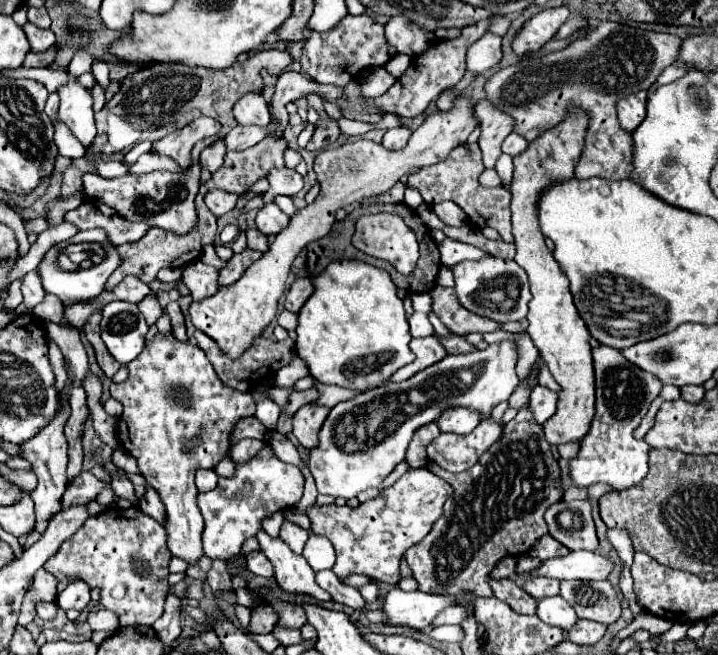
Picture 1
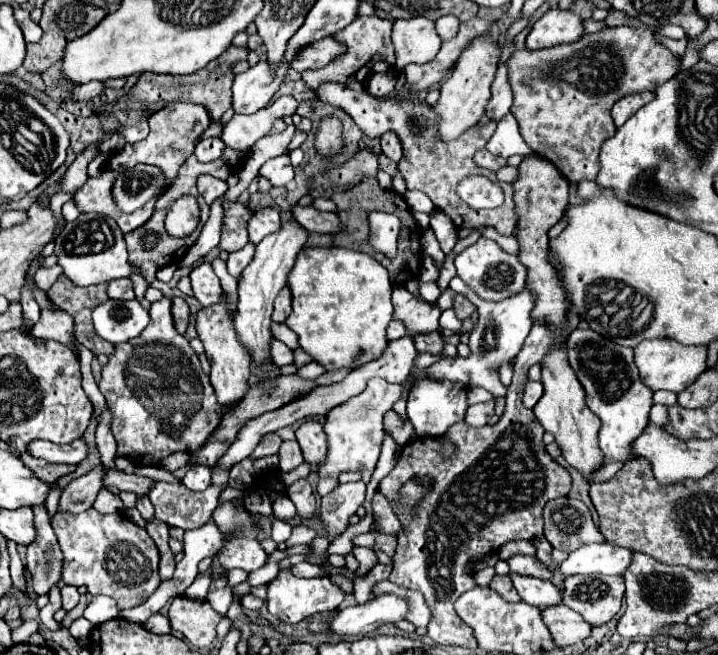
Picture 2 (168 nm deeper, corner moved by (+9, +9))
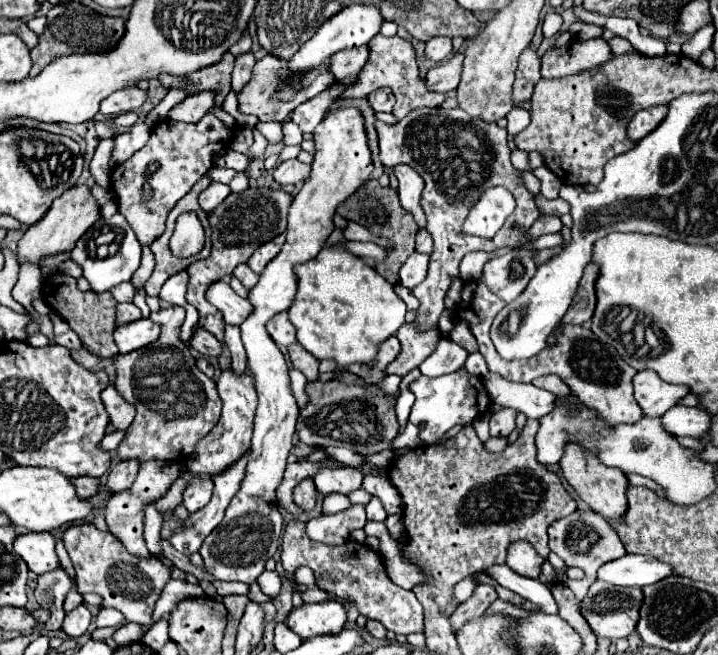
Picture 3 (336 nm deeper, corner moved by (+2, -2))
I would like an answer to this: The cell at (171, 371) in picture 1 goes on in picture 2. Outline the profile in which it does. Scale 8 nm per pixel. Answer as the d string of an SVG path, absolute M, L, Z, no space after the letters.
M166 297L152 303L150 323L140 333L140 337L116 345L114 355L108 357L108 365L102 369L102 381L98 387L112 409L112 433L118 443L118 457L125 457L125 453L136 453L134 459L142 465L158 467L166 457L178 451L196 453L196 449L200 449L200 445L204 445L204 441L212 435L226 411L220 409L216 391L212 389L208 375L204 375L188 339L176 333L170 313L170 299Z

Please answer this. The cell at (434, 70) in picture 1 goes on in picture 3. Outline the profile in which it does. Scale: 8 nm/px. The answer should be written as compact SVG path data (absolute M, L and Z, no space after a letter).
M457 52L453 58L445 60L443 64L437 64L427 72L425 76L427 90L443 92L443 94L455 90L461 80L461 70L463 70L463 54Z

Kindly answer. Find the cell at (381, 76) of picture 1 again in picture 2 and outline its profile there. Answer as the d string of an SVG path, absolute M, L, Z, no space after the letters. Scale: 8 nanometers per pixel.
M386 71L386 73L372 73L368 77L368 83L366 83L366 91L374 97L388 97L392 91L394 91L394 85L396 85L396 75Z

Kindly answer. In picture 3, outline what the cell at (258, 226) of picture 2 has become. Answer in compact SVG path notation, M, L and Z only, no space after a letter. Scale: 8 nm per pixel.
M281 234L281 236L277 236L277 238L273 238L271 242L267 242L267 244L263 244L263 246L259 246L255 252L253 252L253 256L249 258L249 268L253 270L253 272L257 272L257 274L261 274L263 272L263 268L279 254L279 250L281 250L281 246L283 246L283 242L285 242L285 234Z

